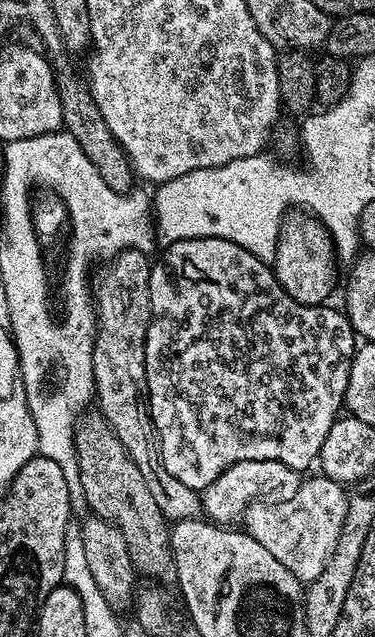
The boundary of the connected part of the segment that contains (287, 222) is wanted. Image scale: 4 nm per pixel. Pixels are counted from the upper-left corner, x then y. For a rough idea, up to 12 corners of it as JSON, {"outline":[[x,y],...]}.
{"outline":[[304,210],[281,220],[271,268],[296,302],[324,304],[337,259]]}

